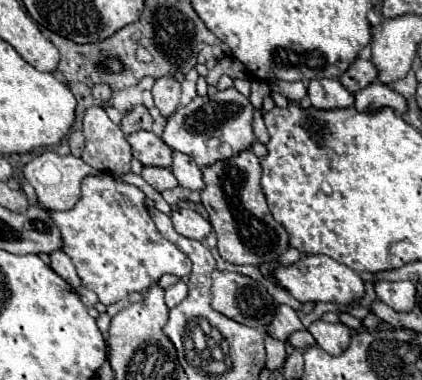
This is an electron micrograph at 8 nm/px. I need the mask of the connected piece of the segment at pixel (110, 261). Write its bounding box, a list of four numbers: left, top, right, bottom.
[48,172,192,306]

